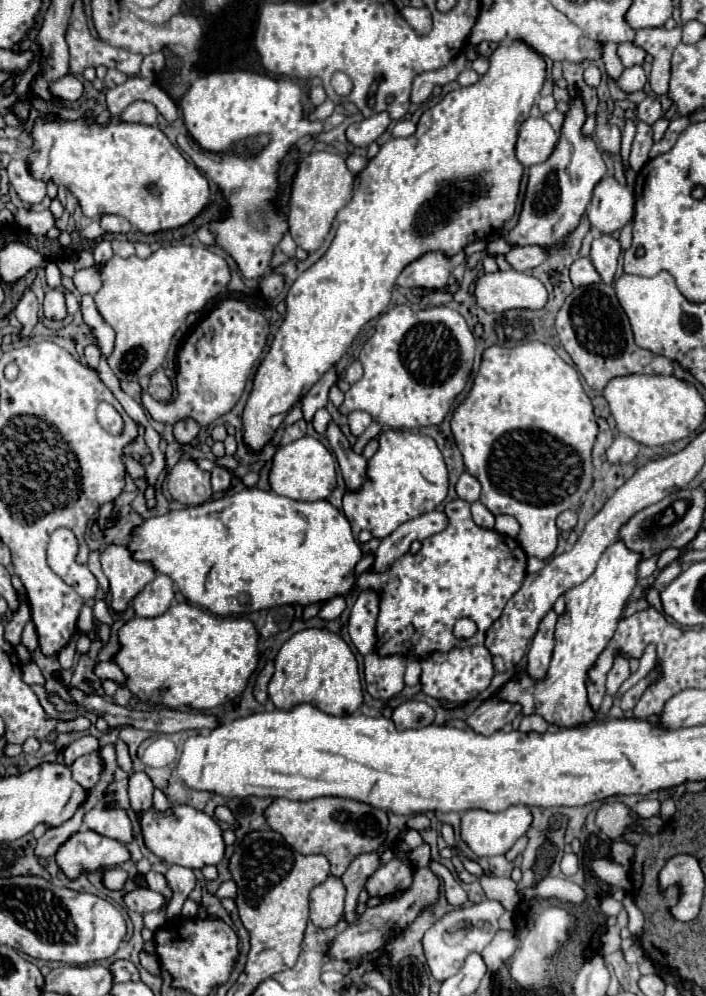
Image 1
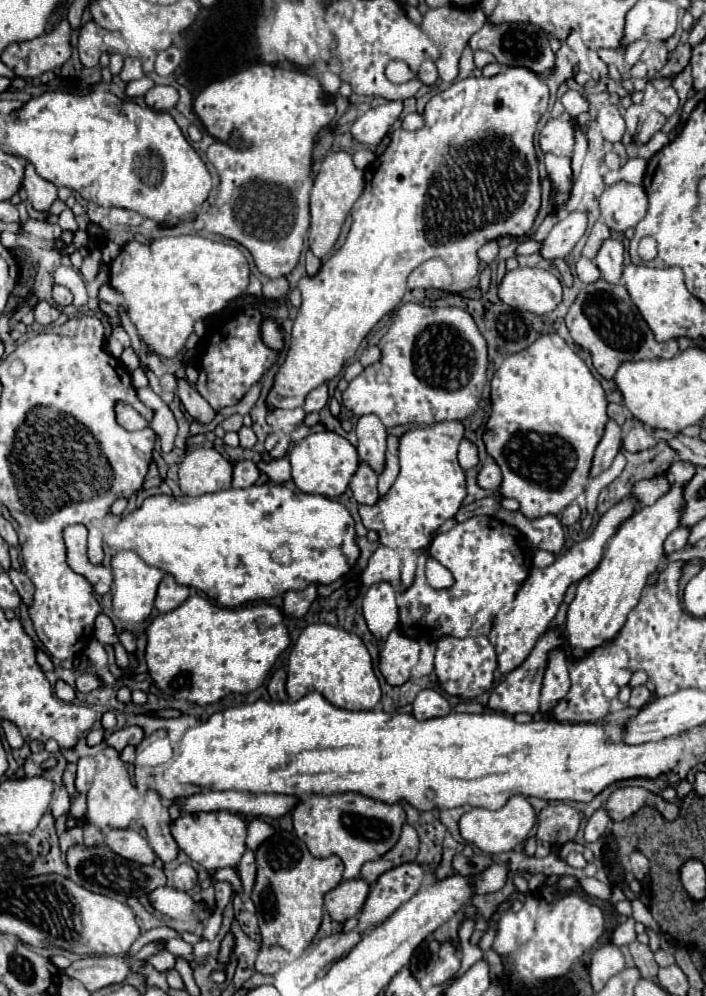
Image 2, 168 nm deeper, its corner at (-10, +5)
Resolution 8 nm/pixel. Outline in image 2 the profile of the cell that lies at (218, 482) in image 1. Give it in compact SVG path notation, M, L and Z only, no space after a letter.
M237 461L233 471L233 487L251 487L259 479L255 461Z

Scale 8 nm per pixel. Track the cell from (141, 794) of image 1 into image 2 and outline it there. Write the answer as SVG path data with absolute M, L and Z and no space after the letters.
M147 791L141 807L141 821L149 845L163 863L171 863L179 855L179 847L171 835L171 817L167 805L155 791Z

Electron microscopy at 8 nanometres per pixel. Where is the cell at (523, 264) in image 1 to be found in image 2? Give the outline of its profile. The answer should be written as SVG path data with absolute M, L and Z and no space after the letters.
M579 207L557 221L557 225L543 241L541 255L549 261L555 257L567 257L575 247L575 243L585 235L585 231L587 231L587 209Z

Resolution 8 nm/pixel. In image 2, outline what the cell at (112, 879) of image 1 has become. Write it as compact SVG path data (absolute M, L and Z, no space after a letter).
M73 843L67 853L67 865L69 865L69 879L81 887L85 887L87 891L93 893L101 893L107 897L119 897L119 895L127 895L127 897L141 897L143 893L151 893L157 887L165 885L165 873L161 867L151 867L151 865L139 865L133 861L127 861L119 855L115 855L107 845L99 845L99 847L87 847L81 843Z

